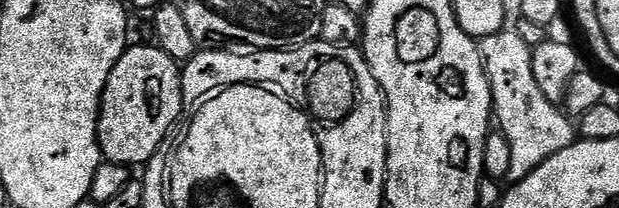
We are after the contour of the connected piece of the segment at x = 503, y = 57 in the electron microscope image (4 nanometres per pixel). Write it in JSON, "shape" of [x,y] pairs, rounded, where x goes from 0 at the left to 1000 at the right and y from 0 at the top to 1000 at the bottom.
{"shape":[[[814,144],[772,197],[774,250],[787,341],[793,418],[793,514],[805,630],[822,683],[829,784],[822,793],[826,885],[840,885],[868,798],[874,798],[893,740],[931,688],[932,615],[924,563],[908,514],[893,505],[861,375],[861,279],[856,221],[829,144]]]}

